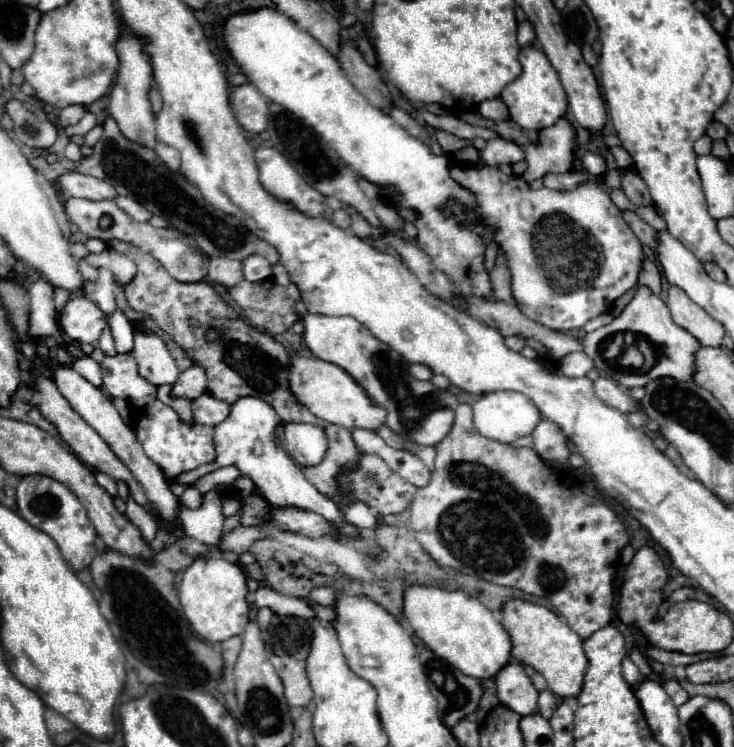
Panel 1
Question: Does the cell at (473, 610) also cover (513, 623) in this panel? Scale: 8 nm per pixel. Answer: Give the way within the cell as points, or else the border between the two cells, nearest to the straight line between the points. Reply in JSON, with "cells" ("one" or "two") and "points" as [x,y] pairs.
{"cells":"two","points":[[501,622],[503,628],[505,628],[505,630],[507,630],[507,632],[509,633],[512,642],[511,656],[513,660]]}

